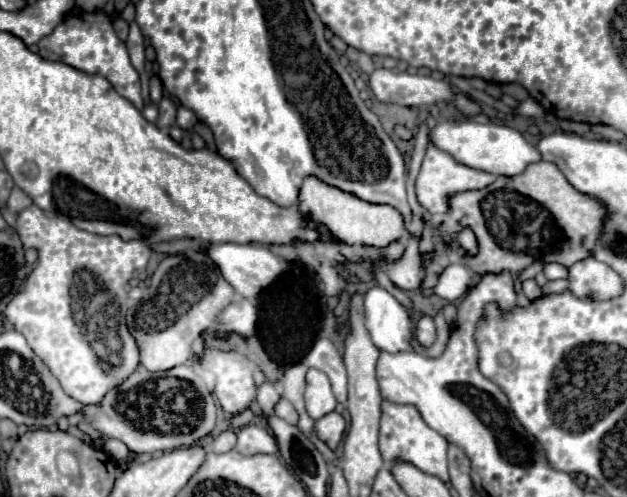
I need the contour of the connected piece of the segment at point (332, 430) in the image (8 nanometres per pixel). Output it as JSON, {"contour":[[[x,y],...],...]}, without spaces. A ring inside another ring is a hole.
{"contour":[[[332,411],[316,421],[316,435],[320,441],[324,441],[332,451],[336,451],[338,443],[342,441],[342,435],[346,431],[346,421],[340,413]]]}

